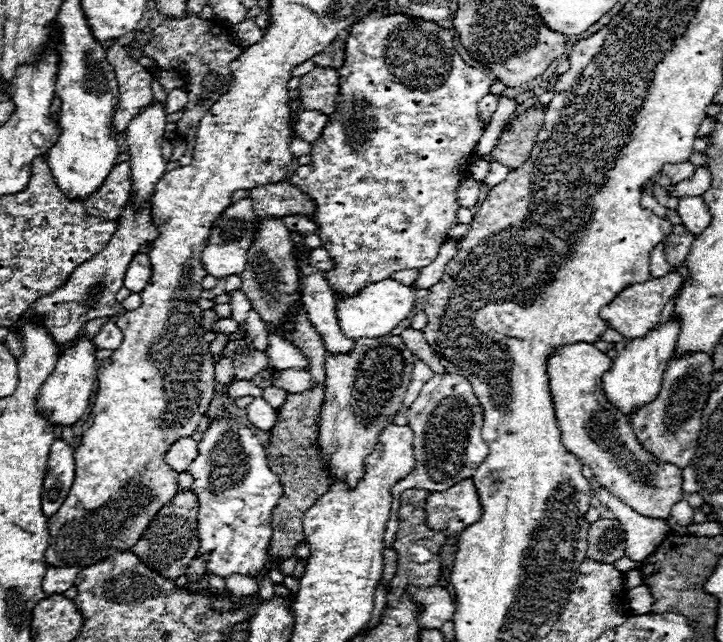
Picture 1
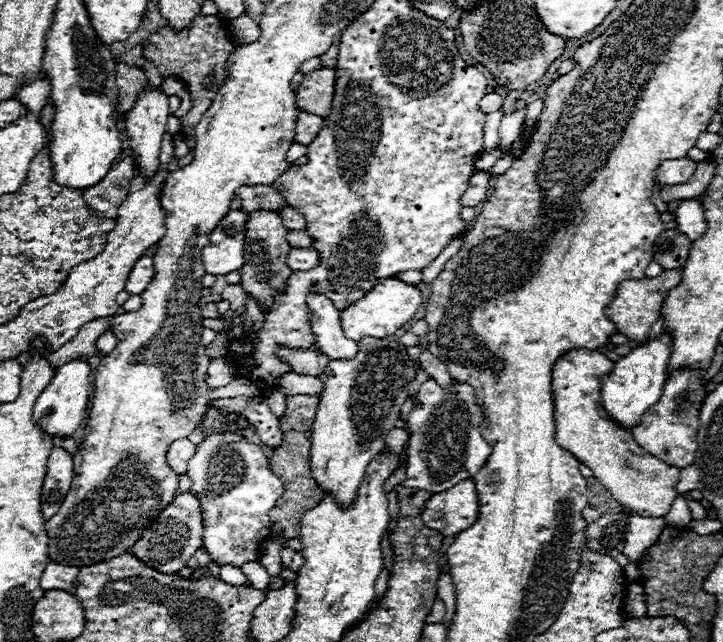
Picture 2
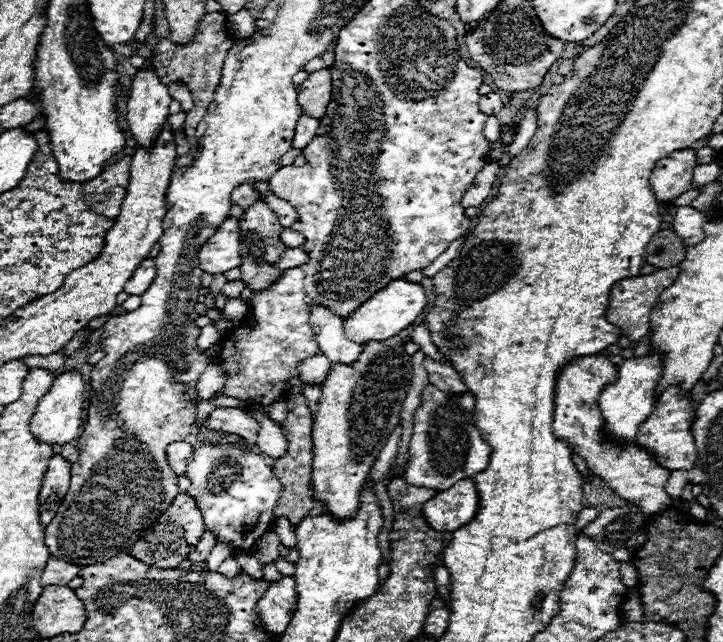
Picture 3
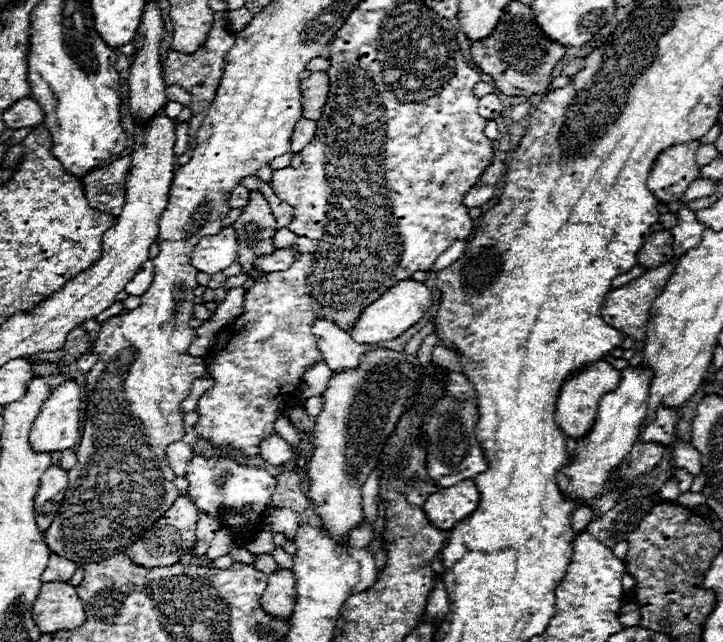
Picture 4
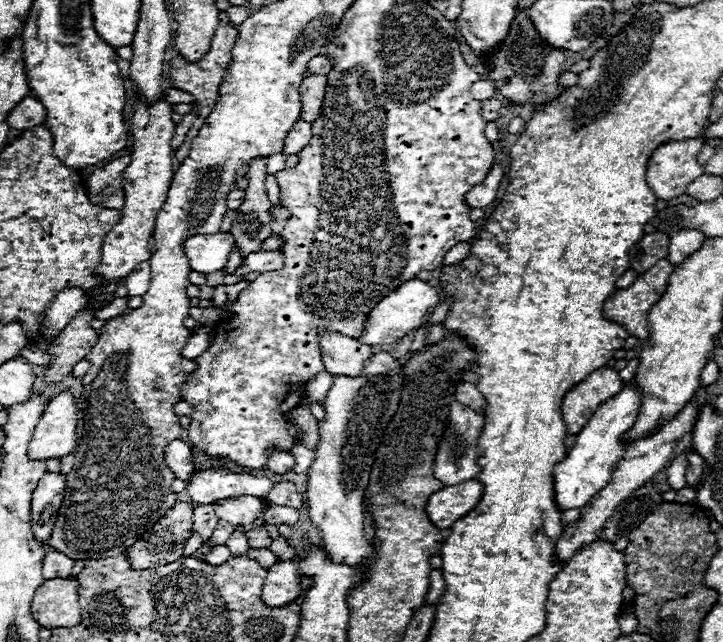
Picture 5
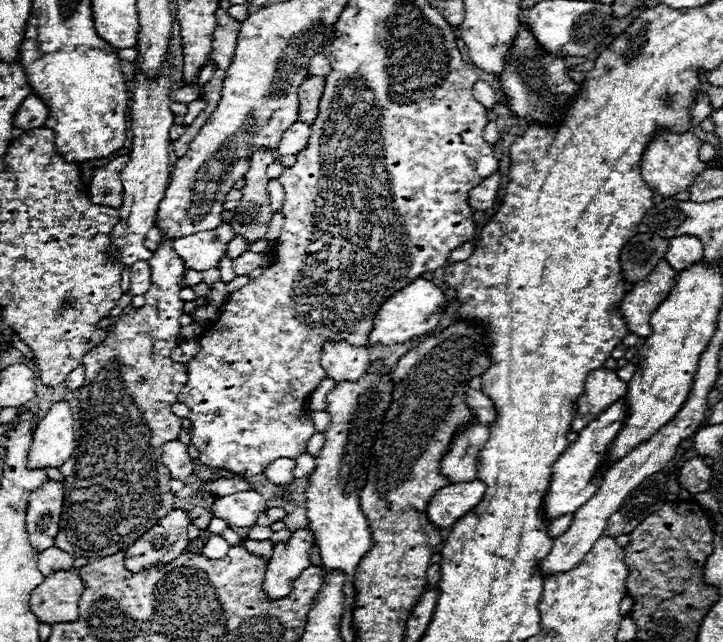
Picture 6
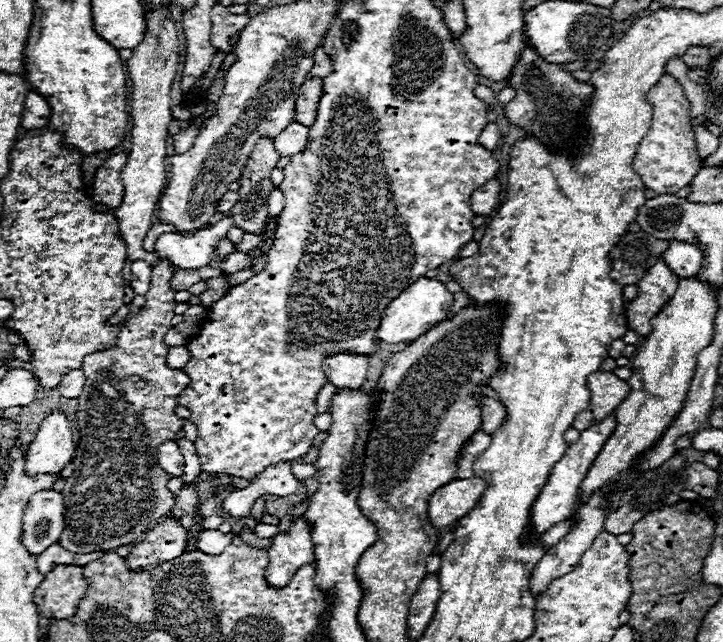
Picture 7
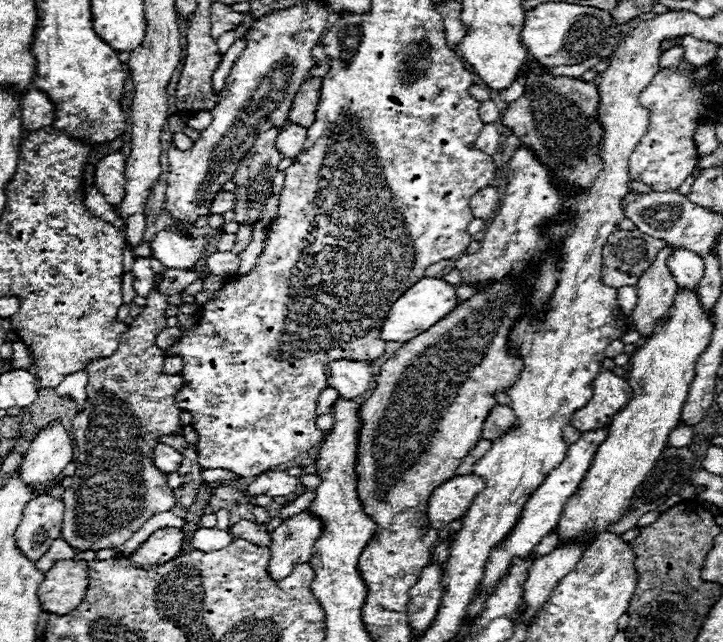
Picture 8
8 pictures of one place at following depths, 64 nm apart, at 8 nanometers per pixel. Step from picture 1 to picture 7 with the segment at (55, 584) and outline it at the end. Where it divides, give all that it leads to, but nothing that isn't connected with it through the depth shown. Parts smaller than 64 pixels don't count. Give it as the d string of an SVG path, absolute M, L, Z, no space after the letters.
M52 544L50 548L46 548L38 558L36 558L36 568L42 574L48 574L56 564L72 564L74 554L68 552L66 548L62 548L60 544Z

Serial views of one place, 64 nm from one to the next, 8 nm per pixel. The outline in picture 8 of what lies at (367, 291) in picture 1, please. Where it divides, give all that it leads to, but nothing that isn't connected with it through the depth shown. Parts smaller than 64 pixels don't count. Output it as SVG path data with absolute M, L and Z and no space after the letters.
M424 278L418 280L396 304L392 304L388 316L384 318L380 338L386 342L408 342L414 336L426 332L430 326L434 326L438 320L442 320L446 314L450 314L456 308L456 288L444 282L442 278Z

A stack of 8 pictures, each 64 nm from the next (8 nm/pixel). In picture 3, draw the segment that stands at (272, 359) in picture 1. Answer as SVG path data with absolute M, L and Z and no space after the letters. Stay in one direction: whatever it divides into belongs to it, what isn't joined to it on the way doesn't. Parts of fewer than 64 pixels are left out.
M314 354L310 358L304 358L298 364L298 372L300 376L304 376L304 382L314 382L314 384L322 384L326 378L326 372L330 368L330 362L324 354Z

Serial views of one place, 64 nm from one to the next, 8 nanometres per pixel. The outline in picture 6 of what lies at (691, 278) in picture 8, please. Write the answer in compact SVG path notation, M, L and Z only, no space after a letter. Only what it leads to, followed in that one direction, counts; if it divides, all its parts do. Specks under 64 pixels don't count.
M676 236L670 240L670 248L664 258L676 272L680 272L680 270L688 268L688 264L694 264L698 258L702 258L702 252L704 252L704 246L702 246L700 238Z

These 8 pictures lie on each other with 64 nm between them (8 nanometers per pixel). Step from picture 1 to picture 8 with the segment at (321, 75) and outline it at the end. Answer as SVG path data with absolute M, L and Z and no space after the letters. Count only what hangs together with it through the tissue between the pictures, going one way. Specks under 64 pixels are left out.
M310 78L300 86L300 92L296 92L296 100L292 102L292 112L288 116L290 122L300 124L304 128L308 128L314 122L320 88L322 88L322 78Z

